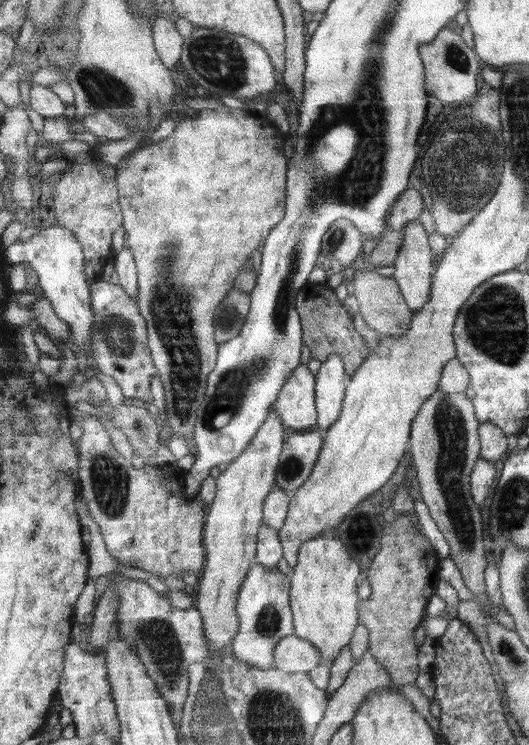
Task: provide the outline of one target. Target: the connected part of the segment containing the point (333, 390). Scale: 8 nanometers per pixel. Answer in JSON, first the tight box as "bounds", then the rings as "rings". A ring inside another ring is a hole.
{"bounds":[316,355,347,436],"rings":[[[331,355],[317,372],[316,402],[318,423],[316,429],[325,436],[327,431],[338,422],[342,414],[347,393],[347,372],[342,357]]]}

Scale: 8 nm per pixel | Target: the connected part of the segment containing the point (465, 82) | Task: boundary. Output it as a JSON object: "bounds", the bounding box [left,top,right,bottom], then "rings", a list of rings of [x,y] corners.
{"bounds":[420,26,483,106],"rings":[[[450,26],[443,28],[434,42],[420,46],[420,55],[426,68],[426,89],[429,94],[451,106],[468,103],[478,96],[481,87],[479,72],[483,65],[479,62],[474,47],[465,44],[458,29]]]}

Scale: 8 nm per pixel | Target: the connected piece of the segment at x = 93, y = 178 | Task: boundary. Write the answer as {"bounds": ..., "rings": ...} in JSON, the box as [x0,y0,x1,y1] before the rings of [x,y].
{"bounds":[54,164,124,282],"rings":[[[75,164],[60,177],[54,190],[54,207],[58,224],[72,230],[84,248],[89,282],[102,280],[104,268],[112,259],[111,240],[117,228],[124,226],[121,193],[116,176],[106,179],[95,164]]]}

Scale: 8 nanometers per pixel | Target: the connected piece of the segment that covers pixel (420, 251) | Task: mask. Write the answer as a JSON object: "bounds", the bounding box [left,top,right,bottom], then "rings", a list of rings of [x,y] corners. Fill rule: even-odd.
{"bounds":[393,220,434,312],"rings":[[[412,220],[404,228],[406,237],[395,261],[393,278],[397,280],[406,303],[413,312],[430,302],[434,273],[433,249],[421,220]]]}

